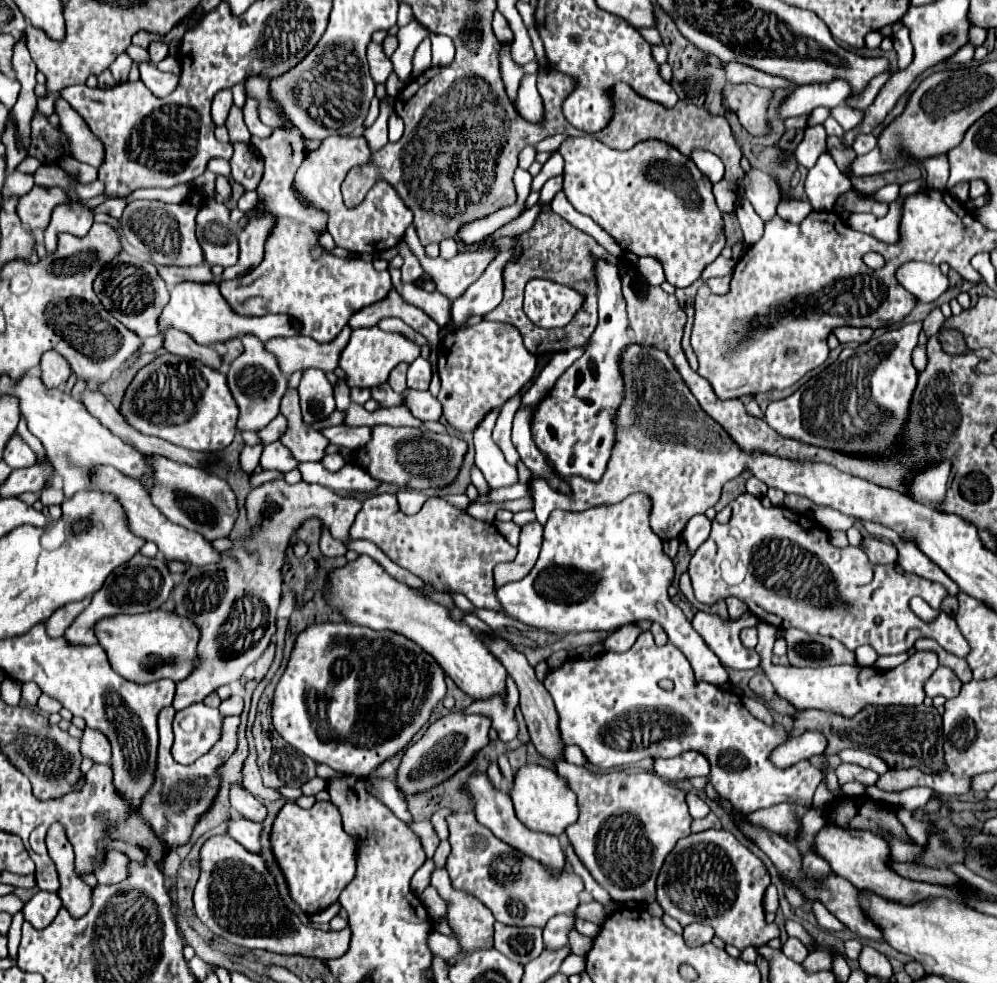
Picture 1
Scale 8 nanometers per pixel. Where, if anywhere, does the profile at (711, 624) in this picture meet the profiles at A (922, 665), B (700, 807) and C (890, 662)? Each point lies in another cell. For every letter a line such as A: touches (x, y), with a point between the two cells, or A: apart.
A: touches (758, 655)
B: apart
C: apart

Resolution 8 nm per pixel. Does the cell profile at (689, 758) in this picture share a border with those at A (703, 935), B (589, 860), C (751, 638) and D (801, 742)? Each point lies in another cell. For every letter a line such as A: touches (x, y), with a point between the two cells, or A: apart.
A: apart
B: touches (661, 777)
C: apart
D: apart

